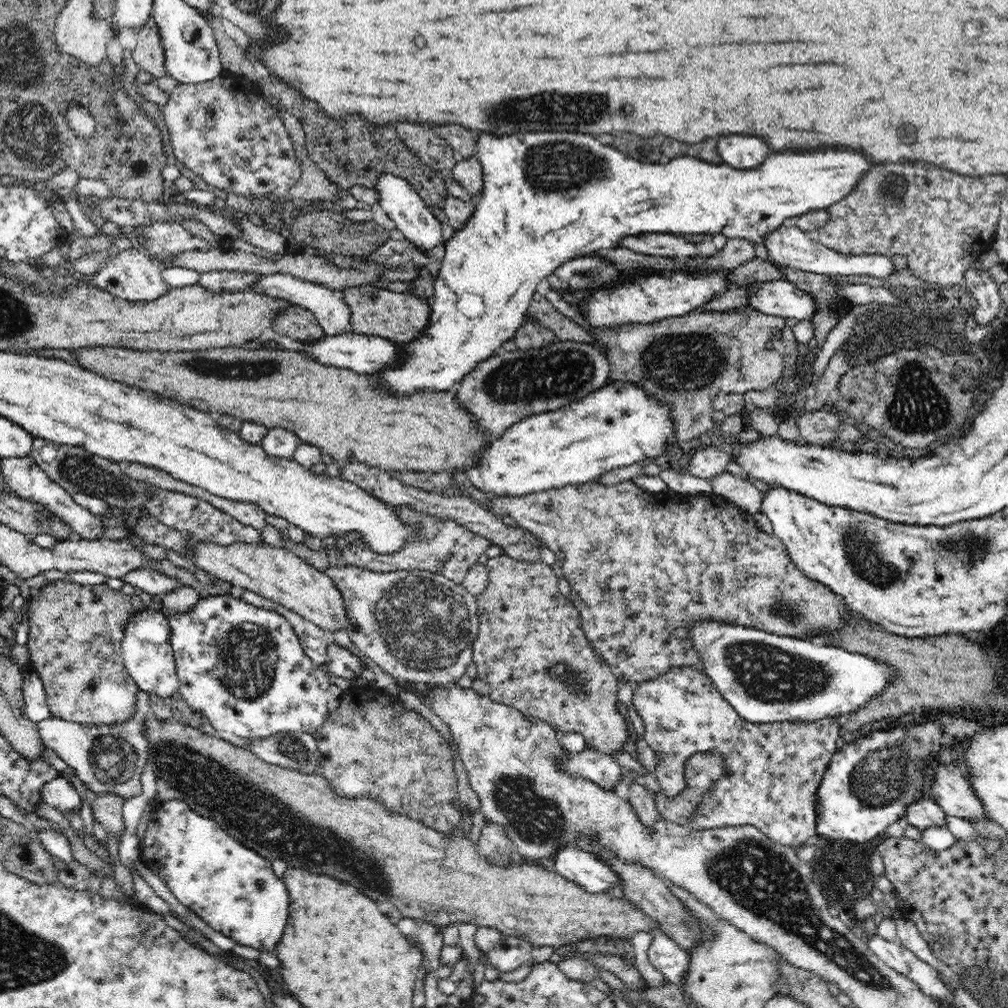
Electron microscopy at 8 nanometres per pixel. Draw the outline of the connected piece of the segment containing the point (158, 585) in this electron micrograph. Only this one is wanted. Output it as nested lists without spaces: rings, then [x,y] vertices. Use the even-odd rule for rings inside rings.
[[[144,568],[129,572],[120,578],[120,583],[131,584],[159,598],[181,586],[177,578],[170,578],[156,570]]]

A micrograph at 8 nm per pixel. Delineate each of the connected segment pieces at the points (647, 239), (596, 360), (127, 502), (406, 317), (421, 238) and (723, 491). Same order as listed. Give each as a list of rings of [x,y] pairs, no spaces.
[[[646,233],[626,236],[617,246],[628,248],[634,252],[652,255],[660,260],[668,258],[698,257],[700,250],[685,235],[672,233]]]
[[[559,341],[544,348],[498,351],[480,362],[460,382],[456,397],[482,422],[483,430],[499,437],[515,422],[527,416],[558,410],[579,402],[588,394],[612,382],[611,364],[590,344]]]
[[[35,438],[29,458],[32,458],[50,479],[64,487],[70,494],[87,493],[88,496],[105,500],[109,505],[118,506],[118,508],[126,511],[136,508],[136,506],[143,509],[146,498],[148,498],[148,492],[160,489],[154,488],[148,483],[132,479],[132,477],[122,472],[122,468],[118,463],[96,454],[89,454],[82,447],[56,446],[55,443],[49,440]]]
[[[366,284],[345,288],[343,299],[350,309],[353,333],[390,339],[392,342],[408,343],[418,340],[427,332],[428,322],[432,318],[431,301],[428,301],[428,298],[418,298],[408,292],[398,293]]]
[[[382,174],[376,186],[376,191],[380,197],[378,203],[382,210],[394,220],[396,228],[400,230],[412,244],[415,244],[422,252],[433,252],[443,248],[445,244],[442,238],[442,228],[440,222],[434,217],[432,209],[422,200],[422,197],[416,192],[406,179],[394,176],[393,174]]]
[[[722,473],[709,479],[713,492],[735,501],[735,505],[751,515],[761,512],[763,495],[756,486],[732,473]]]

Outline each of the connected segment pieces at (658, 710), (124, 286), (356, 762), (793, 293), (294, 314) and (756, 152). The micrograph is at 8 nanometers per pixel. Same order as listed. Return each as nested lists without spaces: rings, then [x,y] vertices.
[[[670,666],[658,678],[646,680],[633,687],[633,705],[645,726],[642,737],[659,759],[655,774],[660,788],[673,801],[686,792],[684,776],[687,760],[694,753],[720,753],[724,757],[724,774],[704,792],[697,810],[689,816],[688,827],[695,830],[751,825],[777,844],[798,848],[816,836],[819,817],[816,791],[824,771],[837,751],[836,740],[841,726],[832,716],[814,722],[752,723],[745,721],[720,694],[715,682],[702,670],[692,666]]]
[[[126,248],[126,250],[112,253],[108,262],[104,264],[104,268],[91,275],[89,282],[118,298],[128,299],[130,302],[150,302],[150,300],[160,298],[170,289],[161,277],[162,271],[162,266],[138,248]]]
[[[346,692],[338,708],[329,712],[324,724],[312,732],[318,747],[318,774],[343,798],[370,798],[380,802],[391,814],[408,816],[427,828],[450,836],[464,818],[464,807],[456,791],[456,773],[450,744],[428,720],[404,706],[392,695],[380,694],[380,700],[362,702]]]
[[[783,278],[752,284],[747,294],[748,308],[784,319],[811,320],[819,308],[815,298],[809,292],[796,288]]]
[[[296,305],[284,307],[272,320],[271,327],[280,335],[296,341],[314,342],[324,340],[327,336],[314,315],[308,309]]]
[[[732,134],[718,140],[718,153],[724,164],[740,170],[756,168],[770,153],[762,138]]]

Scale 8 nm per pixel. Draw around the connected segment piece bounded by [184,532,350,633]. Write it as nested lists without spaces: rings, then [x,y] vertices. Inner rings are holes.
[[[184,532],[195,546],[195,553],[190,560],[218,580],[229,582],[234,587],[251,590],[262,598],[282,605],[285,609],[293,610],[316,626],[330,630],[347,629],[350,624],[347,619],[347,606],[344,596],[335,582],[322,571],[312,567],[283,547],[272,547],[267,543],[232,543],[218,545],[210,541],[195,540]]]

